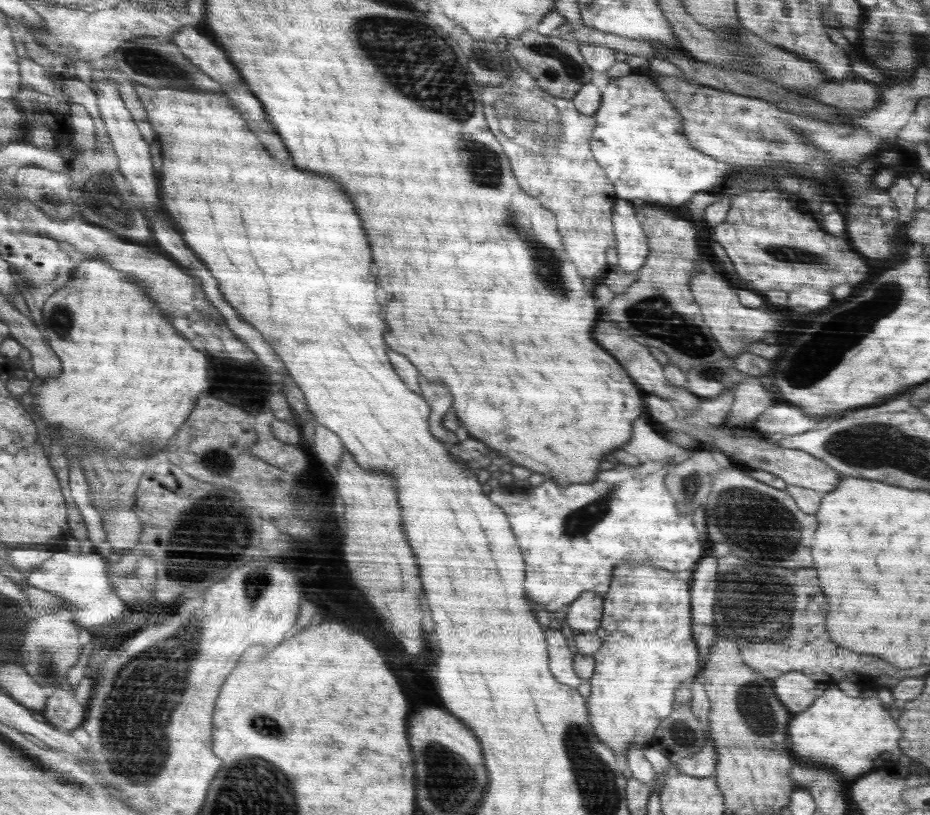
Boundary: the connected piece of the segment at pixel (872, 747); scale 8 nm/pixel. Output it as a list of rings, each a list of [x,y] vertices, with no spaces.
[[[828,688],[826,692],[819,692],[817,699],[804,712],[793,715],[790,726],[793,755],[804,764],[820,764],[824,768],[833,768],[843,780],[851,785],[860,776],[866,775],[874,769],[874,758],[889,752],[890,761],[896,761],[900,766],[910,766],[912,760],[905,758],[899,749],[899,740],[903,738],[903,730],[898,722],[890,715],[889,706],[879,698],[879,692],[868,690],[858,697],[847,696],[841,689]]]

